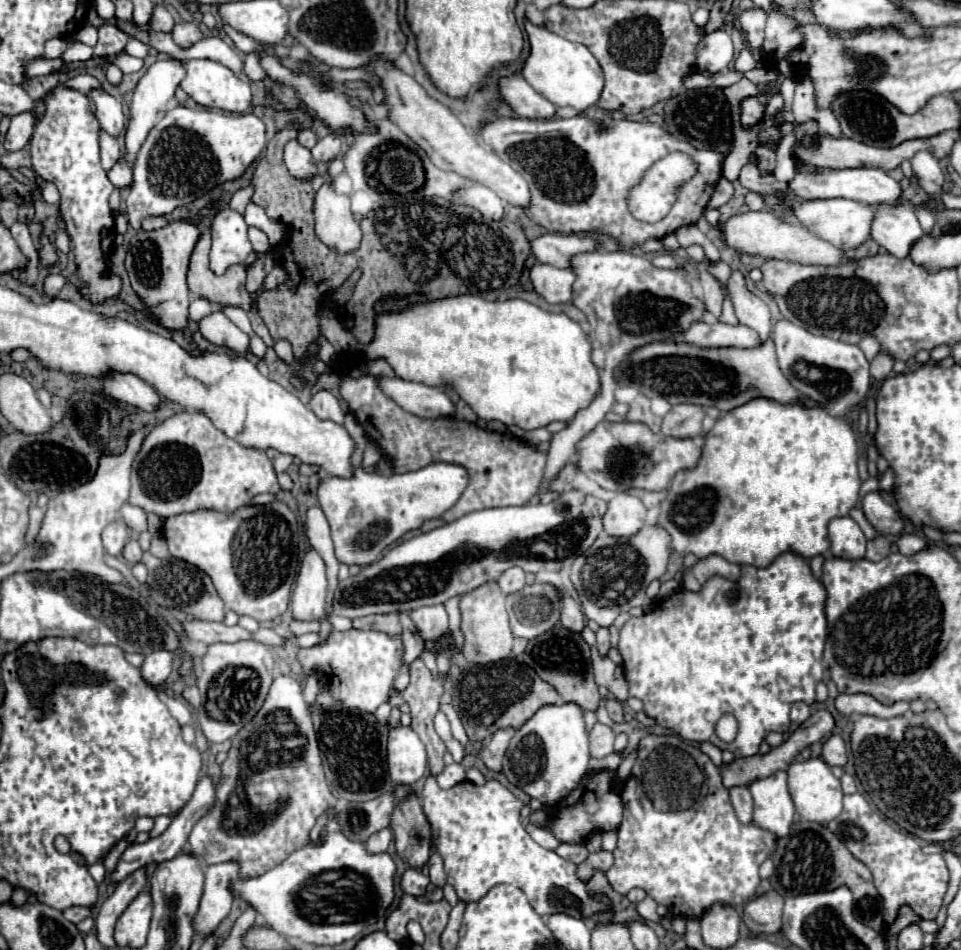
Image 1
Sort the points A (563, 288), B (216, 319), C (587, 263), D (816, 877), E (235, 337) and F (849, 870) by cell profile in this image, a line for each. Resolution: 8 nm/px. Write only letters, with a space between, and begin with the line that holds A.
A
B E
C
D F

